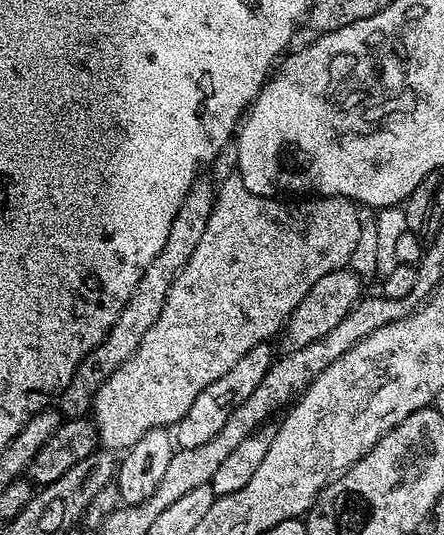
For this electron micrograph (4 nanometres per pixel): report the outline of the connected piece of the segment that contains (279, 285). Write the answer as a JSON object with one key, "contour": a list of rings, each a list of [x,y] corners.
{"contour":[[[231,174],[223,184],[219,183],[217,185],[212,214],[208,218],[208,226],[204,226],[204,238],[200,238],[200,242],[196,242],[196,250],[192,250],[192,258],[188,258],[188,262],[172,282],[172,286],[168,290],[168,298],[164,302],[164,310],[160,310],[160,318],[156,318],[156,322],[152,322],[152,326],[149,327],[148,334],[144,334],[144,338],[140,338],[140,344],[136,346],[136,350],[128,358],[128,362],[124,362],[119,366],[102,383],[100,390],[96,390],[92,421],[98,430],[98,443],[103,449],[118,454],[130,448],[136,442],[140,442],[140,438],[148,430],[153,428],[169,429],[171,426],[178,424],[180,418],[184,418],[184,414],[188,414],[192,402],[196,402],[196,398],[200,395],[200,390],[204,390],[204,386],[216,382],[216,378],[221,378],[223,374],[228,374],[228,370],[232,370],[232,366],[236,366],[236,362],[240,362],[240,358],[244,358],[244,354],[248,354],[248,350],[252,350],[258,344],[267,343],[271,339],[269,336],[274,336],[277,332],[279,335],[286,320],[297,310],[301,299],[308,294],[308,290],[311,290],[320,278],[323,278],[329,272],[345,269],[349,265],[350,255],[360,239],[361,230],[360,212],[355,201],[348,200],[345,196],[302,198],[299,199],[302,200],[299,204],[289,204],[286,200],[289,199],[252,194],[252,190],[248,190],[248,186],[244,186],[242,177],[237,174]]]}

